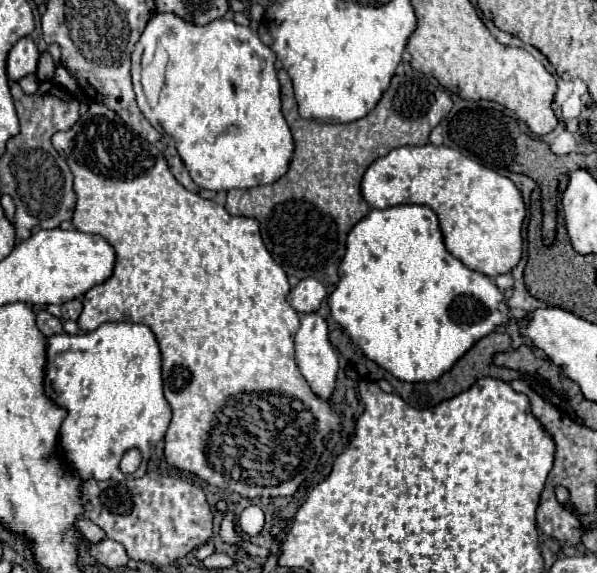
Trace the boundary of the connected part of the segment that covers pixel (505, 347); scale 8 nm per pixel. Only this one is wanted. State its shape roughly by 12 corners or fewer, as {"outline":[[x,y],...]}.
{"outline":[[506,333],[480,339],[432,383],[402,383],[394,391],[416,409],[430,409],[468,391],[478,379],[520,379],[492,357],[510,351]]}

